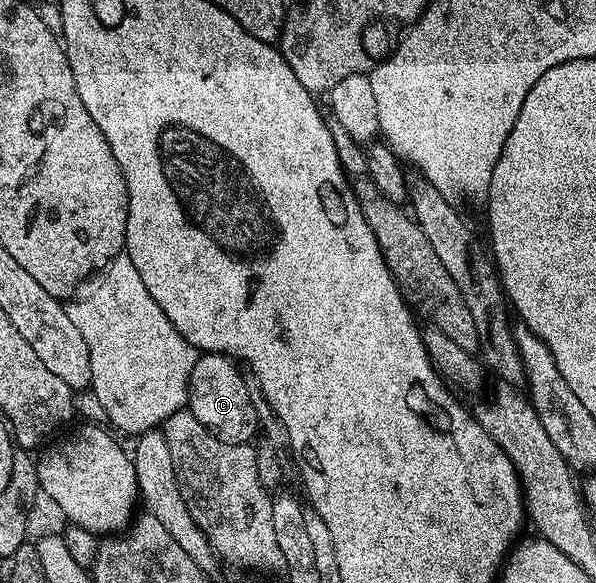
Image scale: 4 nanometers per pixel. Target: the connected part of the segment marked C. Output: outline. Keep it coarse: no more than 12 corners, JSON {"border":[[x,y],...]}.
{"border":[[204,352],[187,409],[226,444],[257,437],[245,375],[227,354]]}

